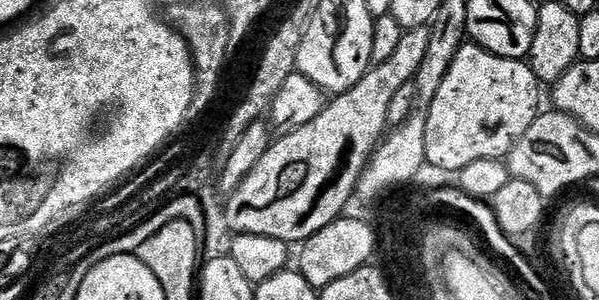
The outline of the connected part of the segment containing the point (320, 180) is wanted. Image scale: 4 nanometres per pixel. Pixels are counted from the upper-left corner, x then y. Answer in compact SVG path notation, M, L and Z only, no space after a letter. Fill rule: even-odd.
M426 25L416 29L408 29L401 35L401 43L397 51L393 51L393 59L385 59L385 63L368 69L366 75L349 91L332 96L329 103L312 122L297 127L291 133L272 140L269 151L261 155L261 163L245 175L241 187L226 198L227 225L232 234L265 235L269 239L281 239L288 243L308 241L321 227L329 227L329 223L338 221L344 216L351 197L356 196L359 188L359 177L367 168L371 154L384 140L388 128L387 112L397 91L405 84L414 82L417 71L421 71L421 63L425 63L425 55L429 52L431 30Z

